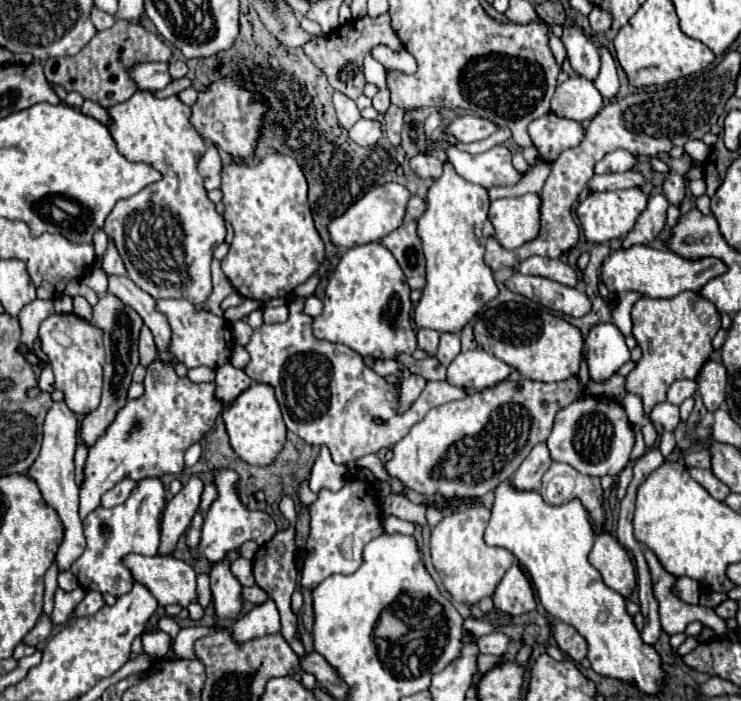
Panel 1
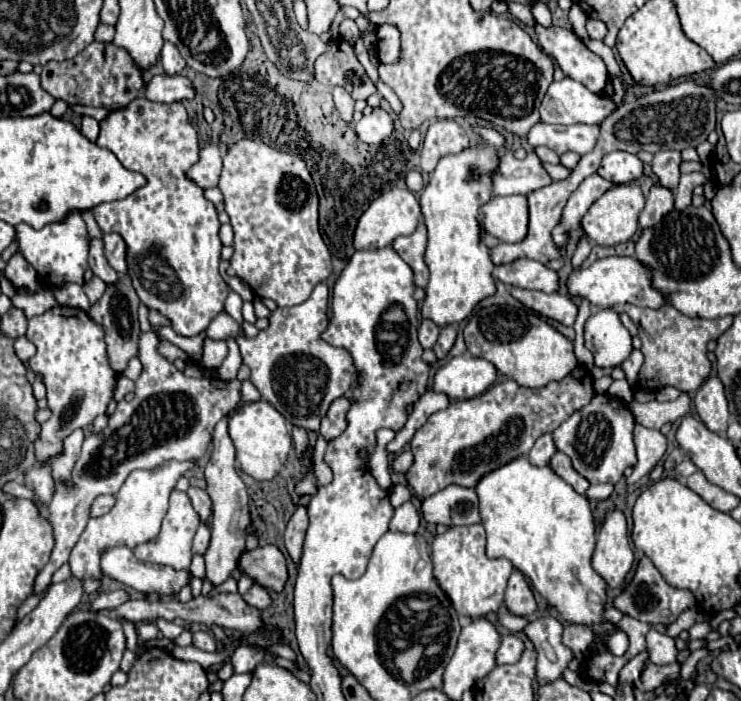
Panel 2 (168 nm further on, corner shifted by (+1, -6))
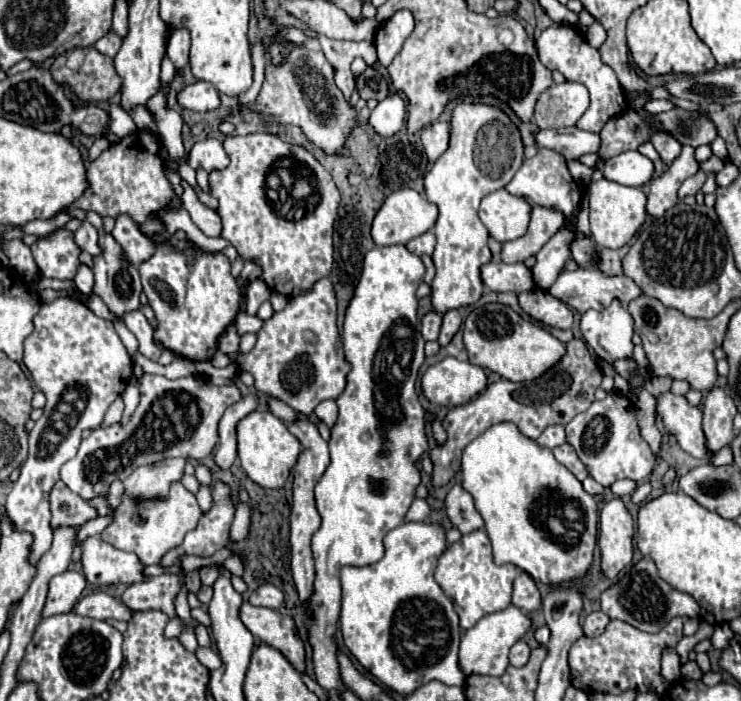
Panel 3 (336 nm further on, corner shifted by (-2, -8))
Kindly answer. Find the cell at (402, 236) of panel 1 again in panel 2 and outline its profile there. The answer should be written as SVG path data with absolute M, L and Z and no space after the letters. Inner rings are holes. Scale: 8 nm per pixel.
M419 223L411 235L397 237L393 241L393 249L397 251L397 255L413 269L417 287L425 287L429 281L429 269L423 261L425 245L427 245L427 231L425 231L423 223Z

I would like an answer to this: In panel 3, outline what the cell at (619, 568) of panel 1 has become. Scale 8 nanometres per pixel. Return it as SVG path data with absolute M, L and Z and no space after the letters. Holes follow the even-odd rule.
M620 497L604 503L600 511L598 545L602 551L602 571L606 577L616 577L632 561L634 521Z

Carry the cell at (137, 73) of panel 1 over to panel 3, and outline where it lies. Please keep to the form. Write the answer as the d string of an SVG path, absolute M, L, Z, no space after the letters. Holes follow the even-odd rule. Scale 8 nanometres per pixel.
M196 81L192 85L186 85L178 93L178 103L190 111L208 113L208 111L216 111L220 107L220 95L214 89L214 85L210 85L206 81Z

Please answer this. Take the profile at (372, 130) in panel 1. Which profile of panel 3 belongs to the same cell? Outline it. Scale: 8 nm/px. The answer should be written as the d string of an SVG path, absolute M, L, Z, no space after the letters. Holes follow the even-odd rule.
M390 93L384 101L376 105L370 117L370 125L376 129L382 137L392 137L404 127L404 115L406 115L406 101L400 93Z

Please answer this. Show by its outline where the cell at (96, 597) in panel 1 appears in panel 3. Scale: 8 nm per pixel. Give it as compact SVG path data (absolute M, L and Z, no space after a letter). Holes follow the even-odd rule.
M162 573L158 577L150 577L148 581L140 581L130 585L120 601L136 611L148 611L148 609L160 609L169 618L174 617L174 599L180 593L184 585L184 573Z

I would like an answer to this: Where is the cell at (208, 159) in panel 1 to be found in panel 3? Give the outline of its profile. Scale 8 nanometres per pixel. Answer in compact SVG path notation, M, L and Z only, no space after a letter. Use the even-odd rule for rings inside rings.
M218 139L196 141L188 151L188 165L192 169L204 167L206 171L214 171L214 169L224 169L228 163L230 159L222 147L222 141Z

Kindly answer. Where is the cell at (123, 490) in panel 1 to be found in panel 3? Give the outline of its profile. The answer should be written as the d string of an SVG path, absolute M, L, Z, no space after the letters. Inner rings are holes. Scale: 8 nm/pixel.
M56 481L56 485L50 491L50 527L80 527L88 519L94 519L94 507L90 507L84 499L80 499L76 493L72 493L62 481Z

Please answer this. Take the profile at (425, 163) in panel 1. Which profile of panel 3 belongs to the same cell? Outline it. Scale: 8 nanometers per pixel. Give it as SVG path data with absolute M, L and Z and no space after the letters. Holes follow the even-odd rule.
M434 121L426 129L422 129L420 141L424 145L430 163L434 163L448 149L448 139L450 139L450 125L444 121Z

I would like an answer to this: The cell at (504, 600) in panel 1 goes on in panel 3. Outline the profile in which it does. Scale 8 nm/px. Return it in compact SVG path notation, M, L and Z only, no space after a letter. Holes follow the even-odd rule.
M524 571L514 579L512 605L520 607L524 611L540 609L540 591L538 591L534 579L528 573L524 573Z

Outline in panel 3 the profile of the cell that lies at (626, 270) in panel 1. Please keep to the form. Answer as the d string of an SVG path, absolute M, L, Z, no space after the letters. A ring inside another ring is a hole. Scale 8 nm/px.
M576 269L576 271L560 273L558 281L548 289L548 293L552 297L560 299L562 303L566 303L568 307L584 313L588 309L604 309L612 301L612 297L618 297L626 305L628 301L638 297L638 293L642 293L642 291L626 275L622 275L622 277L606 277L600 269Z

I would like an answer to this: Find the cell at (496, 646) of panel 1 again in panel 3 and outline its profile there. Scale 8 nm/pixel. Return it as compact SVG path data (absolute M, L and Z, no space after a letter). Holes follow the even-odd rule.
M518 641L518 643L510 649L510 665L514 665L514 667L526 665L528 657L530 657L530 647L528 647L524 641Z

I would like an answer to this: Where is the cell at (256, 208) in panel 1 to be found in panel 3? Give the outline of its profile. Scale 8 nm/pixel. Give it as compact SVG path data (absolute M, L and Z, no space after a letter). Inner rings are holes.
M266 131L252 133L252 135L228 135L224 139L224 149L226 149L226 153L230 157L230 165L226 169L220 169L220 171L210 171L210 175L208 175L210 195L218 199L216 213L222 219L222 233L220 233L220 237L228 239L236 247L240 257L244 257L246 261L254 259L254 261L258 261L262 265L262 271L264 271L262 279L266 281L266 285L272 291L284 293L288 297L296 297L298 293L306 293L306 289L310 289L310 285L314 285L314 281L318 281L322 277L328 277L328 273L332 269L332 253L334 253L334 249L332 249L332 231L334 231L334 221L338 217L338 207L340 207L340 193L338 193L336 185L334 185L332 175L320 165L320 161L310 151L306 151L300 145L290 145L290 143L286 143L286 141L278 139L272 133L266 133Z

